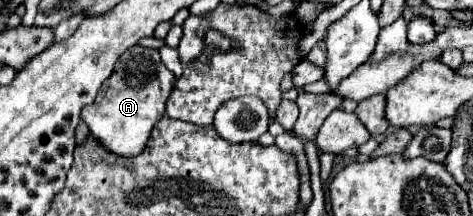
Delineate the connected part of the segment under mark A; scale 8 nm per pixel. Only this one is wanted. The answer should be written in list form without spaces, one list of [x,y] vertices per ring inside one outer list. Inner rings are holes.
[[[147,48],[147,68],[149,68],[147,74],[113,74],[101,86],[95,102],[91,106],[87,106],[87,108],[81,110],[81,120],[89,126],[89,132],[109,152],[113,152],[117,156],[127,156],[127,158],[129,156],[139,156],[145,150],[145,146],[147,146],[147,142],[151,138],[151,130],[163,118],[165,104],[167,104],[167,100],[169,100],[169,96],[171,96],[171,92],[175,88],[177,78],[175,78],[173,72],[169,72],[165,68],[165,64],[161,62],[157,50],[149,50]]]

